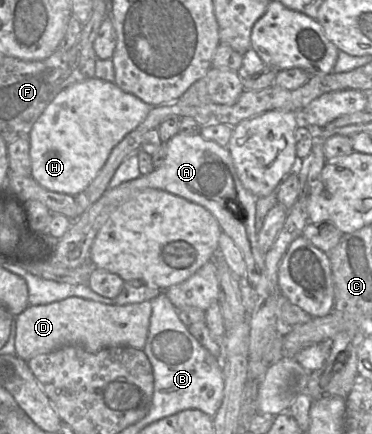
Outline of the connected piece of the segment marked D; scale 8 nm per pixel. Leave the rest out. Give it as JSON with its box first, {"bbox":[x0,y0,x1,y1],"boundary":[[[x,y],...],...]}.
{"bbox":[16,296,151,362],"boundary":[[[72,296],[46,305],[29,305],[16,317],[16,356],[28,362],[33,357],[65,346],[80,346],[90,353],[110,347],[143,349],[149,332],[151,301],[107,305]]]}

